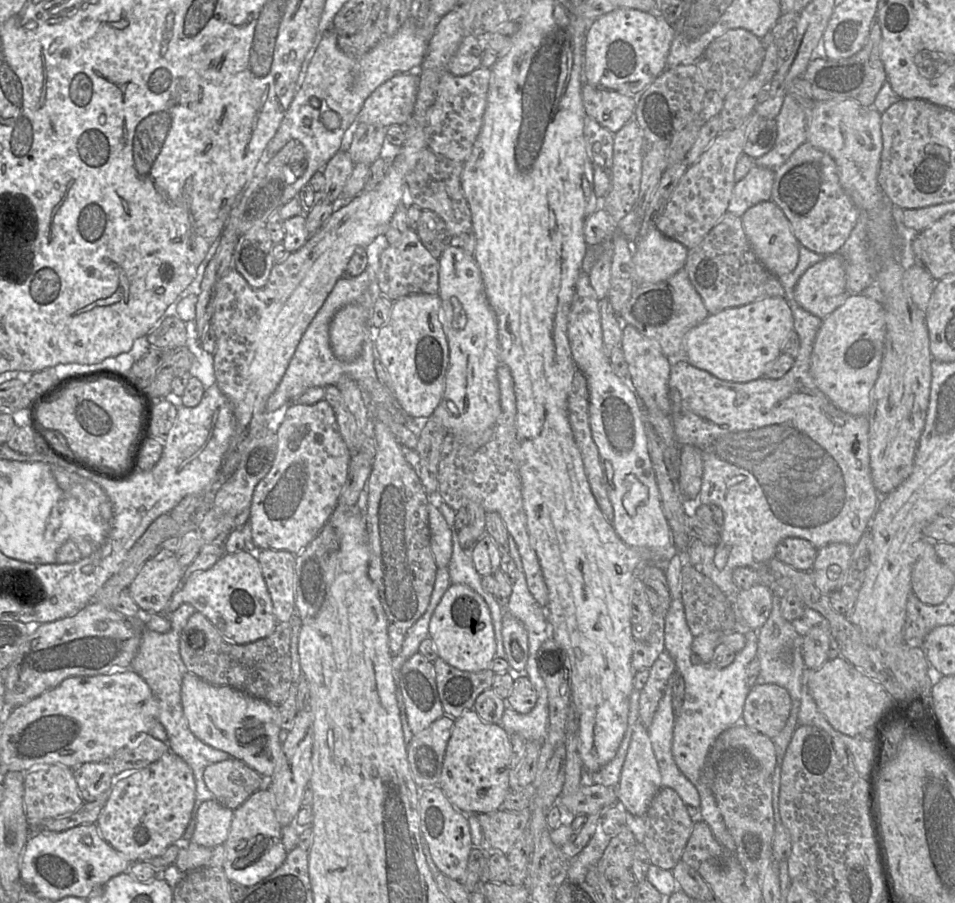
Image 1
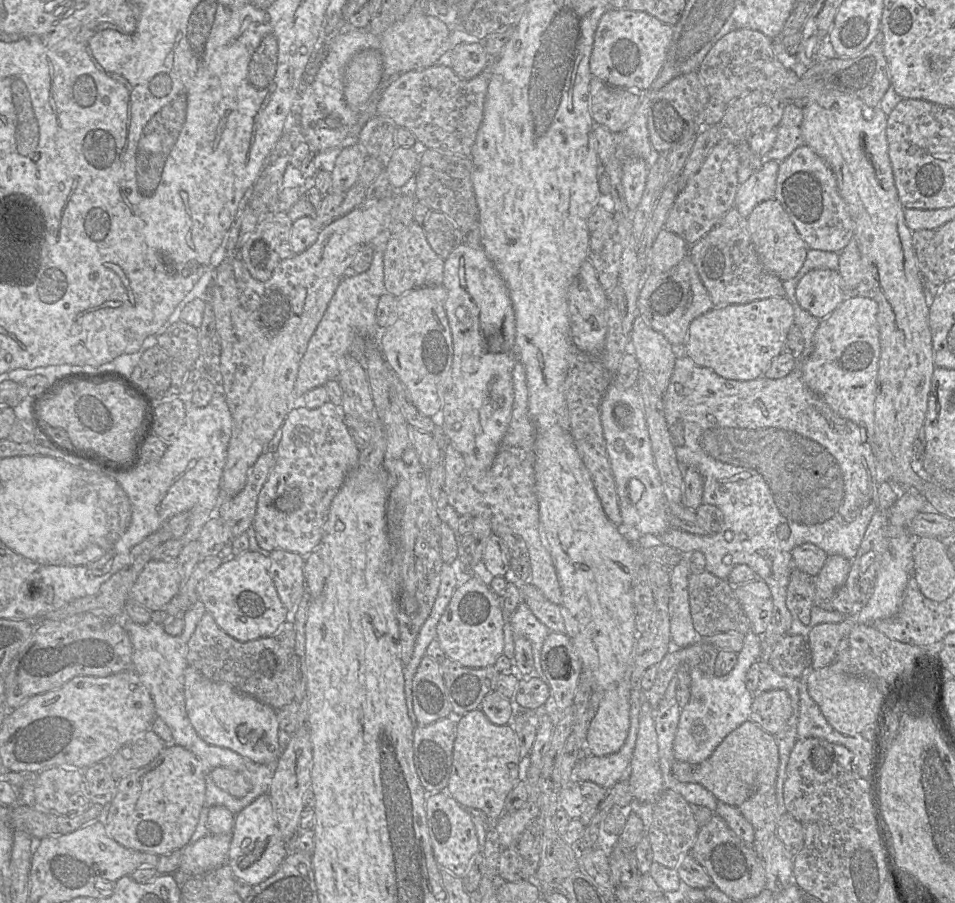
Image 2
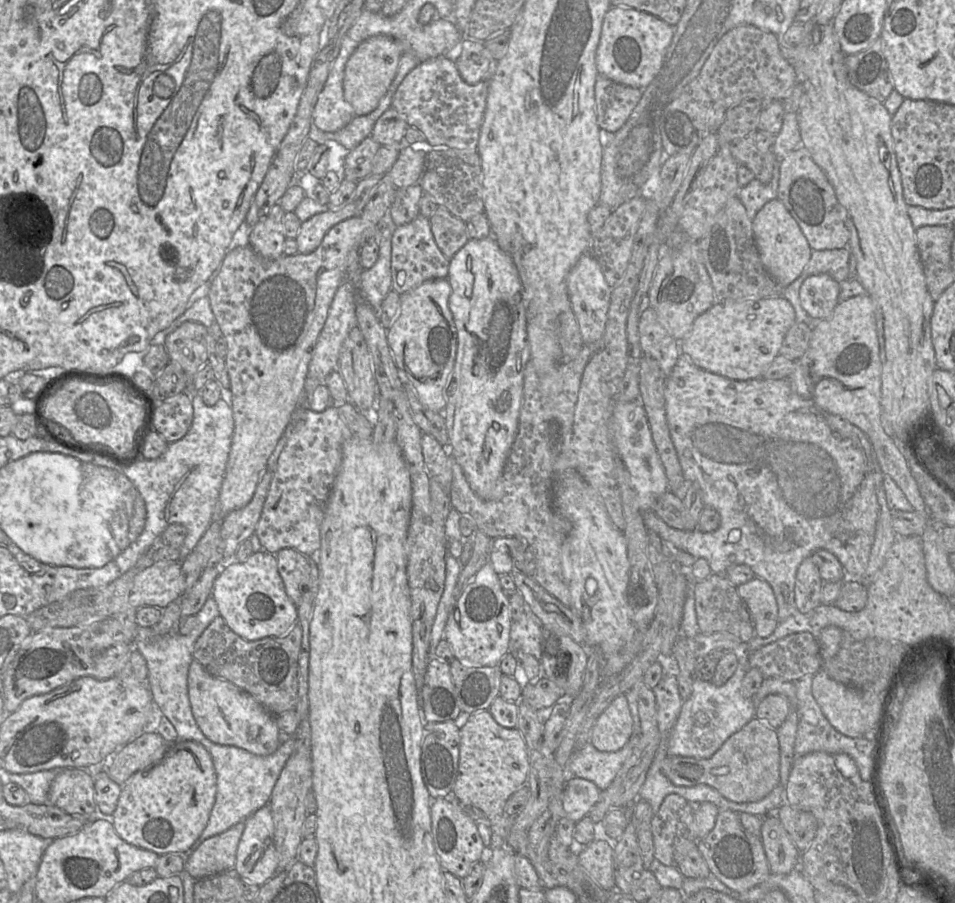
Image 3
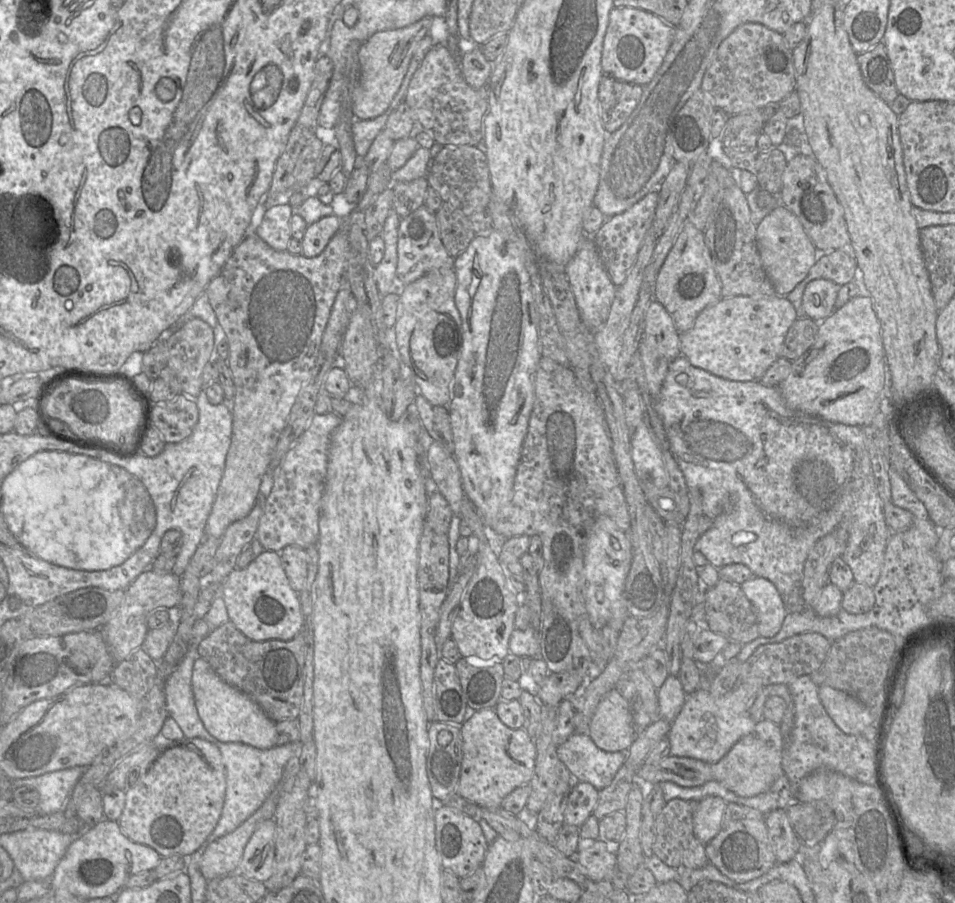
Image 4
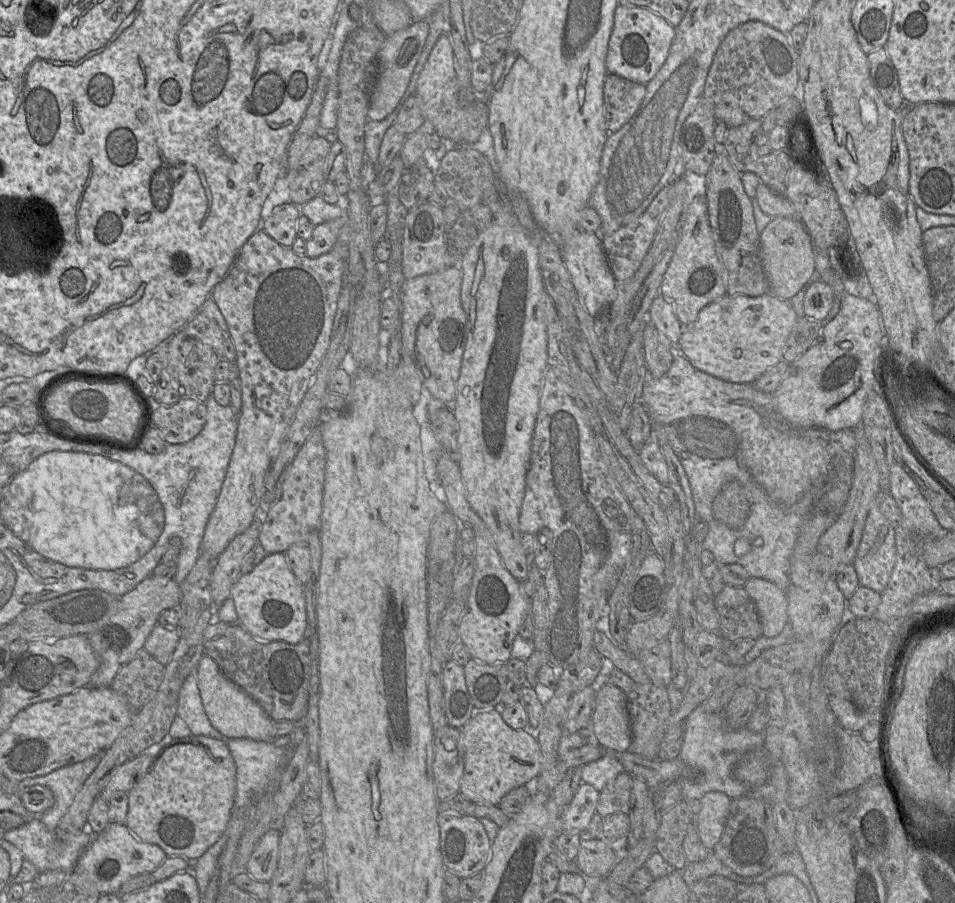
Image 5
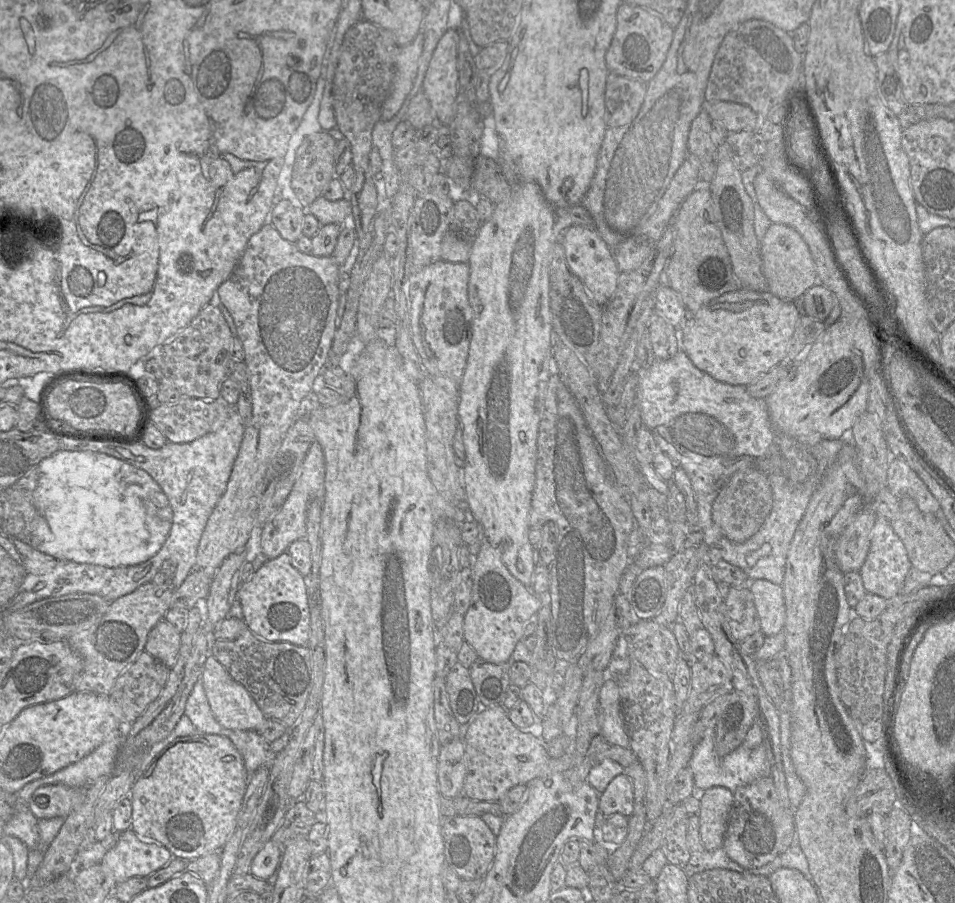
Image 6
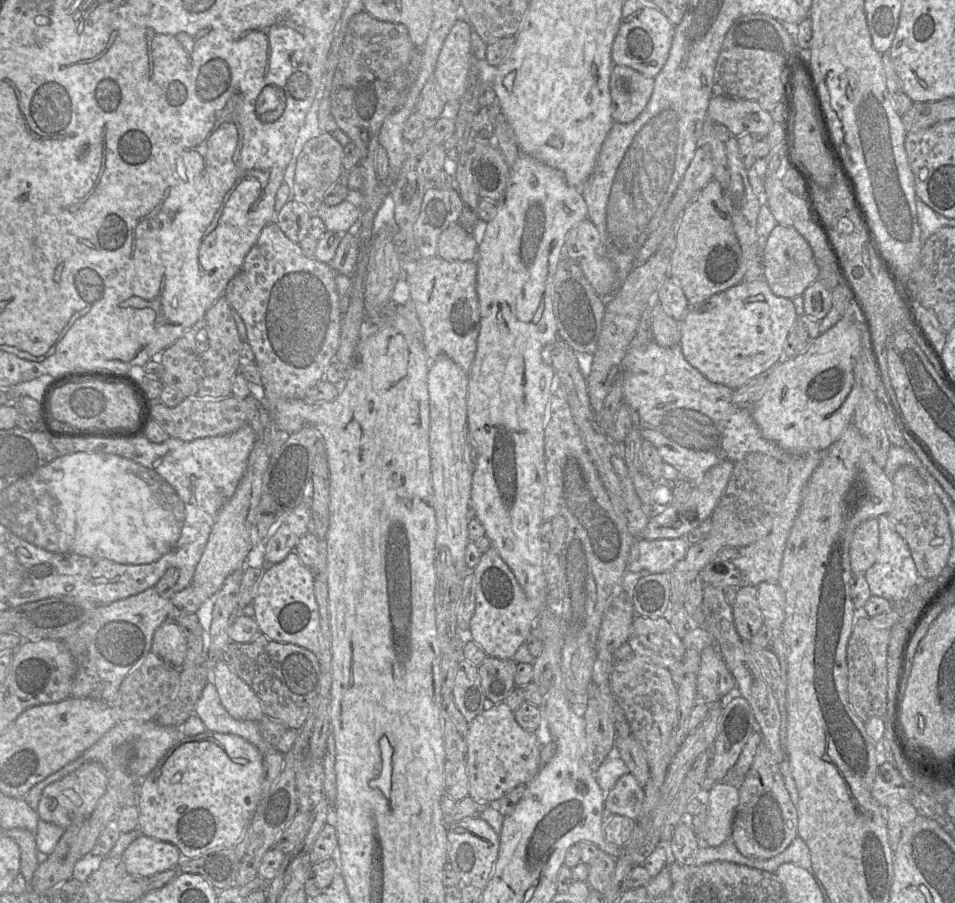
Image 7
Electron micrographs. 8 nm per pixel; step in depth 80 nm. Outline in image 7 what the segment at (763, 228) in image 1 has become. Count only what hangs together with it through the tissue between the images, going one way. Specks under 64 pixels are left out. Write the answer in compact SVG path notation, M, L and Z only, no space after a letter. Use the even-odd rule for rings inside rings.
M777 224L769 234L762 253L763 278L779 297L793 299L802 296L809 285L819 278L819 267L812 249L793 227Z

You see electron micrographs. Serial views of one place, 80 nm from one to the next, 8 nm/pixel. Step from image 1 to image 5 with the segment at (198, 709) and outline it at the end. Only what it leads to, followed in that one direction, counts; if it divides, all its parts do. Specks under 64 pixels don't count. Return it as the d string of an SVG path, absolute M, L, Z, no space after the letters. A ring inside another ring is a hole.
M204 655L197 665L197 683L205 713L211 725L228 738L270 741L273 720L245 691L228 679L217 663Z

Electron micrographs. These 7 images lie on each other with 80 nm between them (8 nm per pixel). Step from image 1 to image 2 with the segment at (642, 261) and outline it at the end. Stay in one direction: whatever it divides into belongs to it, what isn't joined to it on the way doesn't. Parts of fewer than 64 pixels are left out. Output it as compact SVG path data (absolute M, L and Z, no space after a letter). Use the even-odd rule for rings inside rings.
M662 229L650 250L652 272L665 272L676 266L688 255L690 245L675 233Z

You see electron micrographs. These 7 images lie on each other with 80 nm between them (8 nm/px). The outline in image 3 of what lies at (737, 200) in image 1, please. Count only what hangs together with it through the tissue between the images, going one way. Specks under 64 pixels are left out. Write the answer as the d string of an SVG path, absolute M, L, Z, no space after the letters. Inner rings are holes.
M776 162L770 182L762 183L757 178L751 180L738 191L738 197L743 203L747 216L753 220L757 212L770 200L778 198L780 178L780 163Z

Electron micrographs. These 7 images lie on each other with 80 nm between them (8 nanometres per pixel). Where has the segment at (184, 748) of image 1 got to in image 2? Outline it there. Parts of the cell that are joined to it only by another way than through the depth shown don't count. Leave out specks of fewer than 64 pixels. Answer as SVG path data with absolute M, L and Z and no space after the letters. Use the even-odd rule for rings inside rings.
M197 601L182 614L184 628L182 633L177 636L171 636L166 633L163 625L153 621L153 619L144 625L134 623L127 618L124 619L124 628L129 634L133 647L131 667L148 689L155 705L156 716L161 718L170 728L173 744L189 750L196 756L206 779L205 804L189 844L193 844L209 834L207 816L212 806L224 806L236 815L259 796L268 794L278 761L274 760L270 763L259 764L230 749L209 745L199 737L188 718L184 696L184 673L188 666L186 660L188 641L194 633L197 623L205 613L205 606L200 601ZM217 767L228 767L242 772L252 784L251 791L243 798L236 798L219 789L210 778L211 771Z

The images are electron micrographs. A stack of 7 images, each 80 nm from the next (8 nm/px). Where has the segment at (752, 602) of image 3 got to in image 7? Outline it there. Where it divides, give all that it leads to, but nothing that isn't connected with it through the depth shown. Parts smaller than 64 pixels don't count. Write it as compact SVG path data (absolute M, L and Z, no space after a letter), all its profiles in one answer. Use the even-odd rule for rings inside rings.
M762 582L757 587L757 601L763 625L781 628L785 618L785 594L778 583Z

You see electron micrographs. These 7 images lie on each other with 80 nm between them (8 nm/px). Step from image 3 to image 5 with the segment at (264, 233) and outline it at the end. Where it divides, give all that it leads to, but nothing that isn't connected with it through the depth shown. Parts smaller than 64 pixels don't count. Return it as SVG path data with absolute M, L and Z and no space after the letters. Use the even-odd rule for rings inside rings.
M294 203L281 204L272 209L259 229L264 230L277 243L291 247L297 238L297 222L301 215L300 208Z

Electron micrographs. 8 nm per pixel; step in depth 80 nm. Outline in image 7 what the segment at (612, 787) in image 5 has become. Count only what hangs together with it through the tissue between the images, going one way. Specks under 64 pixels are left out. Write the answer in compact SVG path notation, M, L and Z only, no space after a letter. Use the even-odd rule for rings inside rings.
M631 773L622 775L604 800L604 808L611 814L636 821L645 800L644 788L640 787Z

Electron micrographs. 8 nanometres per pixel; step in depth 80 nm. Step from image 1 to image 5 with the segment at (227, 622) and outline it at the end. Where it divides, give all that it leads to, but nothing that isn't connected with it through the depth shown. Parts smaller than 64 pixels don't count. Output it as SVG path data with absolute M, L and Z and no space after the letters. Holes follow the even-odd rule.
M285 553L268 554L251 572L241 575L231 590L238 622L260 641L297 644L307 626L303 584L287 564Z

